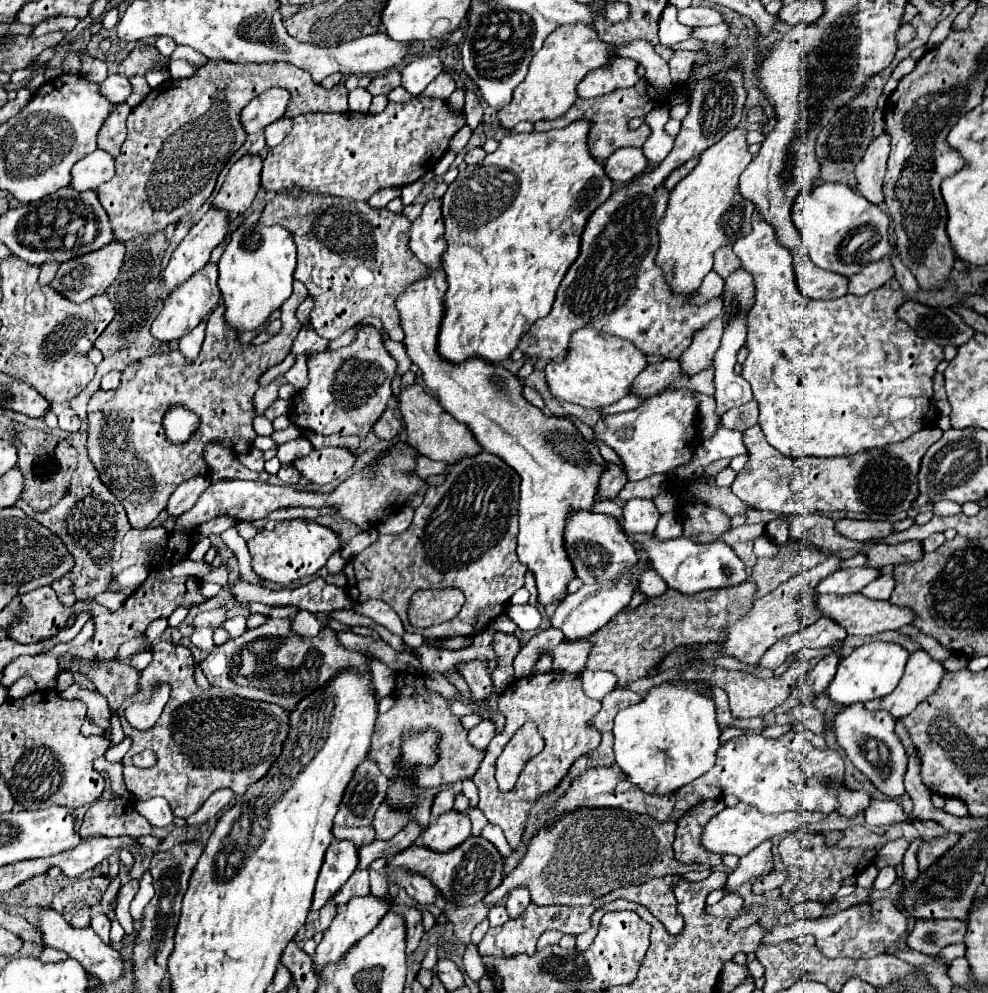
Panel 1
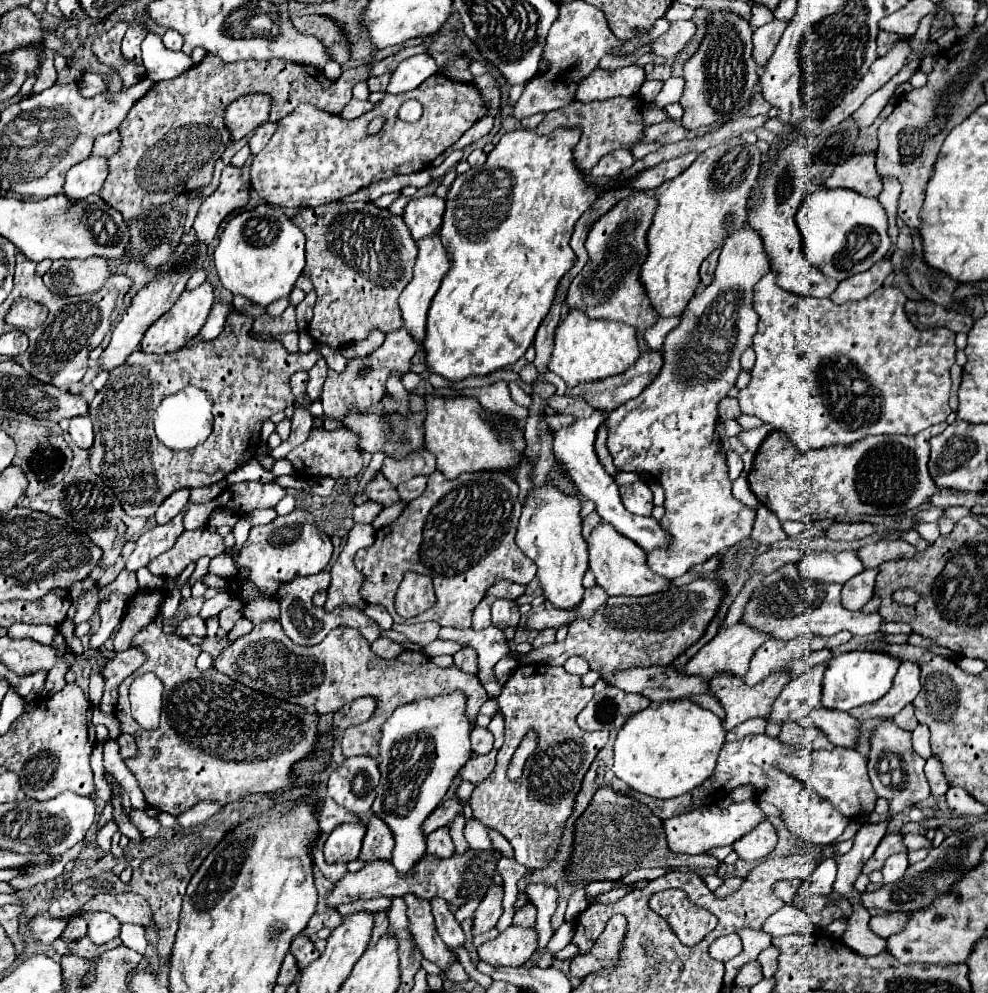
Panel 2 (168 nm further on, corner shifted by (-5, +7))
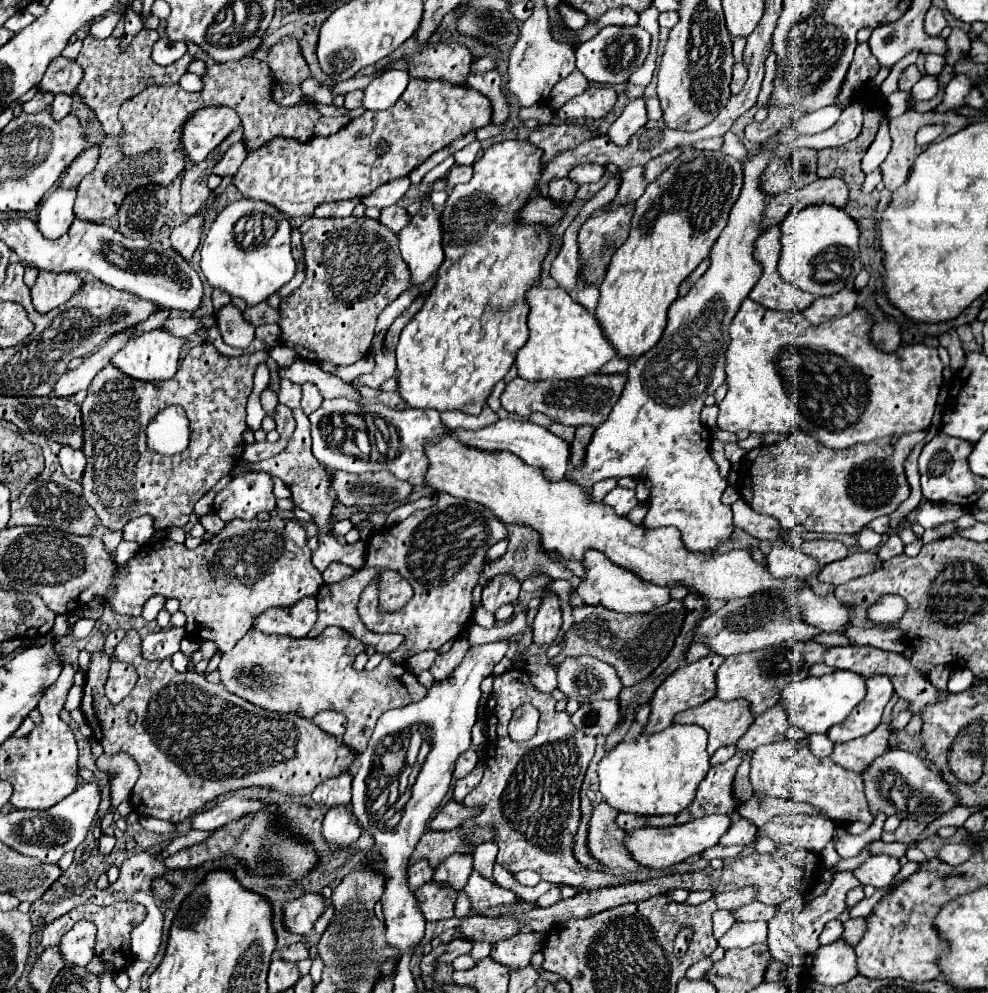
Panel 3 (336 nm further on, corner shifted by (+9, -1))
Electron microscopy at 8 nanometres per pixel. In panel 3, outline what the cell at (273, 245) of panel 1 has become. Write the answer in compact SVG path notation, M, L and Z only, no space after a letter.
M242 198L242 200L232 202L218 214L214 224L210 226L208 236L202 244L200 266L212 288L220 288L220 290L226 290L230 296L244 298L248 306L268 300L270 294L280 290L294 276L296 264L292 258L292 246L290 246L290 218L282 214L276 206L262 200Z

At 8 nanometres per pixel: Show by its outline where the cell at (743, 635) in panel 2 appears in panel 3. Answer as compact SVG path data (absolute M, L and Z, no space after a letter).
M708 654L706 658L698 660L696 664L688 664L678 668L672 676L668 676L660 688L654 692L652 700L650 700L650 716L648 716L648 724L644 726L644 734L654 734L654 732L662 732L668 724L672 724L672 716L676 712L700 706L702 702L714 698L716 694L716 670L720 666L720 662L724 662L724 658L720 658L718 654Z

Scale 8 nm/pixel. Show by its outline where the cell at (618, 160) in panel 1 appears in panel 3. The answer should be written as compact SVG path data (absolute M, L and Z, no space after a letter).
M578 164L568 172L568 178L576 184L590 184L590 182L598 182L604 174L604 166L598 164Z

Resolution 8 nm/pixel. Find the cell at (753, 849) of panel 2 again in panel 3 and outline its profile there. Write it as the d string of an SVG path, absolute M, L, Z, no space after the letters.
M740 818L736 822L732 822L732 826L726 830L726 834L720 838L720 844L722 846L734 846L734 844L748 844L752 842L756 834L756 826L746 820L746 818Z

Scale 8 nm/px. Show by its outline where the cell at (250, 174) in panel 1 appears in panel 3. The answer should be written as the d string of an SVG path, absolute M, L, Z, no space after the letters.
M194 214L184 224L180 224L178 228L174 228L172 234L170 234L170 248L176 250L182 258L186 258L186 262L192 258L194 250L200 244L202 224L204 224L202 216Z

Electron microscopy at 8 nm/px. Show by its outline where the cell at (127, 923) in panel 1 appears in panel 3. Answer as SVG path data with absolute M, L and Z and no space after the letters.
M116 902L110 906L96 906L96 904L80 904L74 910L70 910L68 914L64 914L62 918L54 920L52 924L48 924L44 928L44 936L42 936L42 946L58 946L62 936L80 920L88 920L92 924L96 924L98 934L96 934L96 946L94 946L94 958L88 962L86 970L94 976L102 976L104 972L122 972L126 970L132 962L132 950L130 950L130 932L142 924L142 920L146 918L146 908L142 904L136 902Z

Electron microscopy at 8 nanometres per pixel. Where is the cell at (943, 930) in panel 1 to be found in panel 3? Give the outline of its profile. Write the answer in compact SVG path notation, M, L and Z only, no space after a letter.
M850 918L842 926L842 940L850 946L856 946L856 942L860 942L860 934L864 934L864 918Z

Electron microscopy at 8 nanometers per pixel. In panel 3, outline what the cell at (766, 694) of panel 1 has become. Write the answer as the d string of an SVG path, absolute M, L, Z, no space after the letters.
M712 698L702 706L684 710L674 716L676 724L698 724L708 732L708 754L720 746L736 744L754 722L748 702L720 702Z

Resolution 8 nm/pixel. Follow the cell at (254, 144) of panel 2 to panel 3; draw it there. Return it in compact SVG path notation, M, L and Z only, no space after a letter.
M238 142L236 146L230 146L230 148L226 150L226 154L222 156L222 160L214 166L212 174L222 176L222 178L224 178L224 176L234 176L246 156L248 156L248 152L244 150L244 142Z

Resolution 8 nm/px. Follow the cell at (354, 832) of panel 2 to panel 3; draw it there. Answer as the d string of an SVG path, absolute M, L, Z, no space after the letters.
M334 806L324 816L322 834L332 844L332 850L336 852L340 848L354 844L362 834L362 828L358 826L358 820L350 806Z

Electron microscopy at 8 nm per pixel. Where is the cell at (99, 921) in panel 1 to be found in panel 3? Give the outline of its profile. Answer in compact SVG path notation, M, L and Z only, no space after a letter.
M78 922L60 942L60 954L66 964L86 966L92 960L92 946L96 938L96 926L90 922Z

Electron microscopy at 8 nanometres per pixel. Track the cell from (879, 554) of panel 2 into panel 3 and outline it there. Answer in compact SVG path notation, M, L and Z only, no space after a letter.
M856 552L856 554L842 558L840 562L830 562L828 566L824 566L818 574L818 580L824 584L838 586L838 584L854 580L858 576L874 572L876 566L880 566L880 564L882 562L876 558L874 552Z

